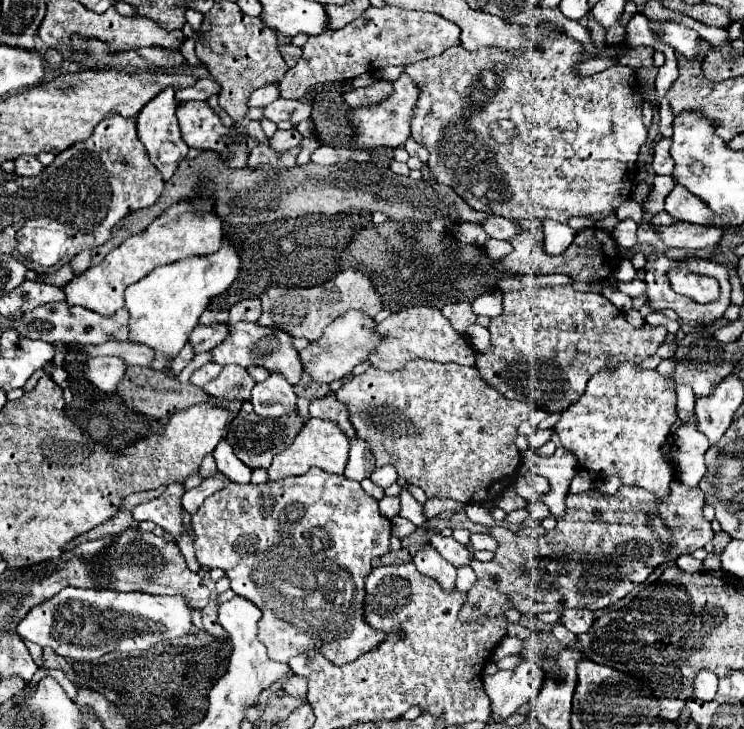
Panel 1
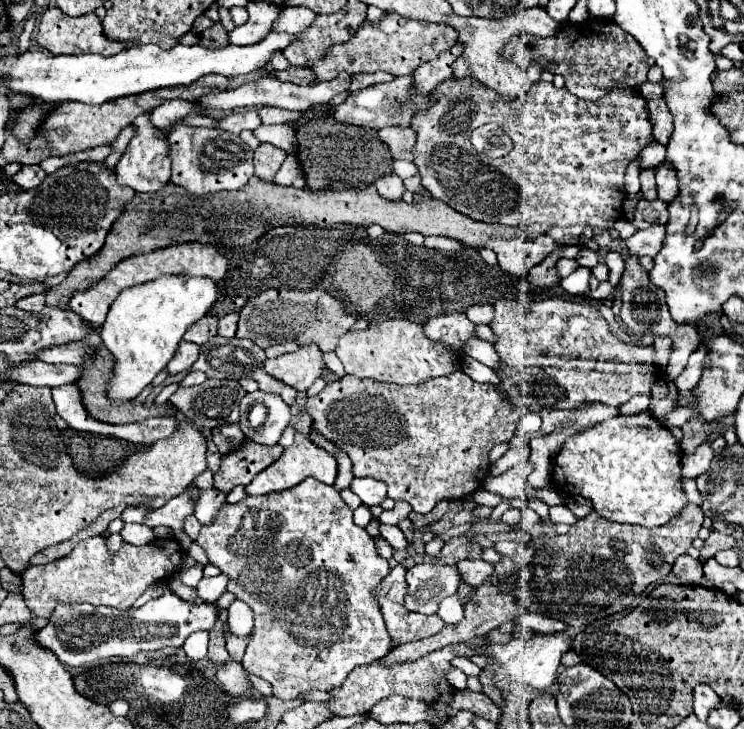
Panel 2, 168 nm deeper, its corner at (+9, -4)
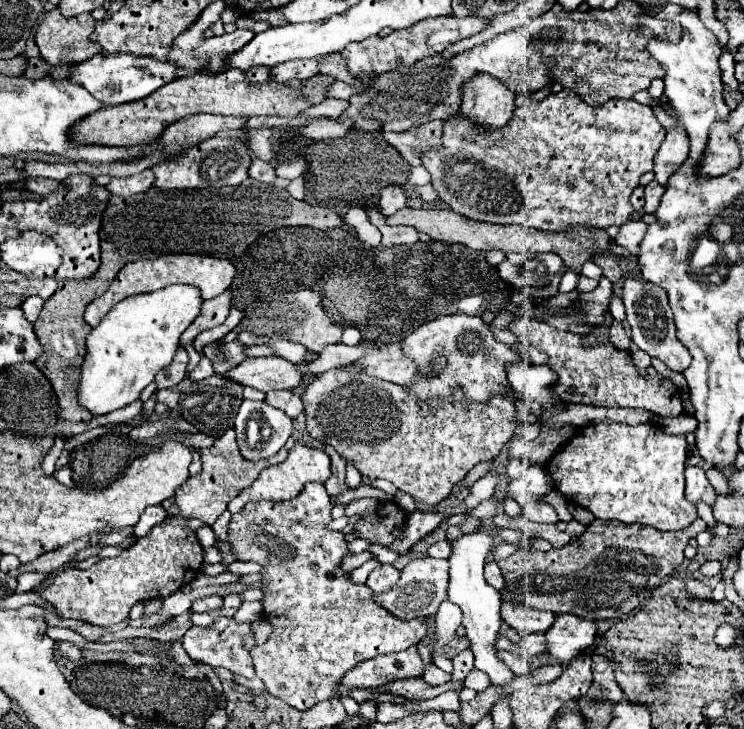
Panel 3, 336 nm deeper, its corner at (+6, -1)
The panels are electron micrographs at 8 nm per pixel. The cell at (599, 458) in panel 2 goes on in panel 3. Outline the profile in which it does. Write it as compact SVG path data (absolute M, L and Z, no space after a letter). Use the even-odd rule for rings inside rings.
M589 424L583 426L571 442L549 460L547 470L555 488L573 504L579 504L595 514L599 520L619 520L625 524L647 524L657 530L683 530L697 520L697 508L685 500L685 436L665 434L655 424Z

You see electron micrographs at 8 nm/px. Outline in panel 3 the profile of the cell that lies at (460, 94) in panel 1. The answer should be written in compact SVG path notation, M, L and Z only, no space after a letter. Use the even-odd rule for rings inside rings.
M561 90L559 94L549 94L539 104L517 108L513 118L509 120L509 124L505 128L501 128L499 132L481 132L471 122L467 124L467 120L463 120L459 116L449 118L443 126L443 148L427 152L423 156L423 166L431 172L431 176L433 176L431 184L439 192L441 200L447 202L453 212L457 212L465 218L471 218L477 222L491 222L491 224L531 226L531 228L537 228L543 232L567 232L571 228L607 228L613 224L619 226L631 218L633 206L629 202L629 196L637 188L641 174L653 170L653 158L655 158L655 152L659 150L659 144L663 142L663 136L665 136L665 128L659 124L659 120L655 120L655 114L649 106L643 106L635 100L609 100L601 106L591 108L575 92Z

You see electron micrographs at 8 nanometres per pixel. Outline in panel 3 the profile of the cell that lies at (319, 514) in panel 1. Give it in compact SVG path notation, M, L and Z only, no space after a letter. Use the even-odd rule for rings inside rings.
M309 482L297 498L287 502L249 502L241 512L233 514L227 538L227 542L233 544L233 554L237 560L257 562L265 568L263 582L267 586L263 588L263 608L265 620L273 626L273 632L265 644L255 646L251 652L255 672L263 680L269 694L281 698L301 712L321 700L333 698L337 682L355 664L381 654L407 650L409 646L419 644L429 628L429 622L425 618L411 622L395 618L371 600L373 592L365 584L357 586L349 582L349 574L341 570L341 558L349 554L343 534L325 530L325 524L331 522L333 508L329 500L331 498L321 482Z

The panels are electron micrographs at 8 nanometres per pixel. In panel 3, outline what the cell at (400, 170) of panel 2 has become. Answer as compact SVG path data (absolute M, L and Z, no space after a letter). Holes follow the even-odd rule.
M417 166L411 170L409 174L409 184L413 186L423 186L423 184L429 184L431 182L431 174L423 168L423 166Z

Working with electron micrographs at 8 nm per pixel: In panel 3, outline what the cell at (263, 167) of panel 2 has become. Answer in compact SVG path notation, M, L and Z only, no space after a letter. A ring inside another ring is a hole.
M253 160L249 166L249 176L259 180L259 182L267 182L271 184L275 180L275 170L269 162L261 162L261 160Z

